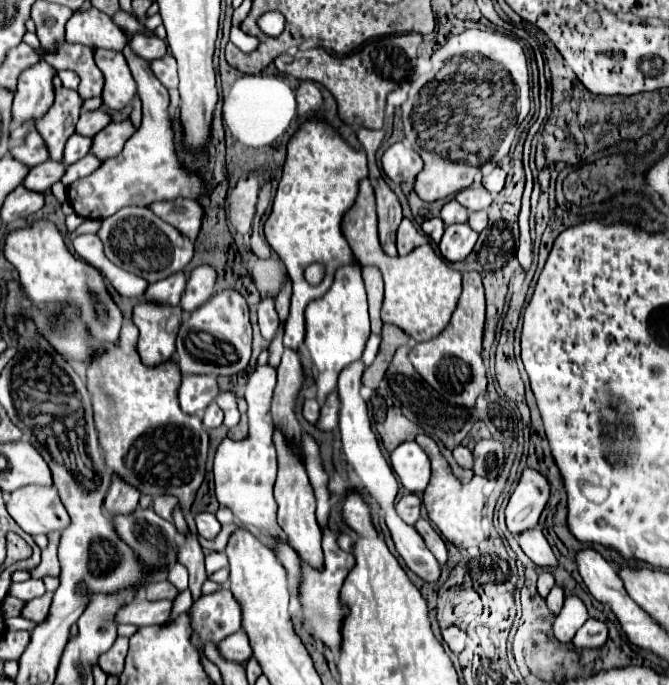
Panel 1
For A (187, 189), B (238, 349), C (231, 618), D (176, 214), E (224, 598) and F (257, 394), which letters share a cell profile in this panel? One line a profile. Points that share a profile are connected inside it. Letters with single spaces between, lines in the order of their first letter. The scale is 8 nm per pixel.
A
B
C E
D
F

